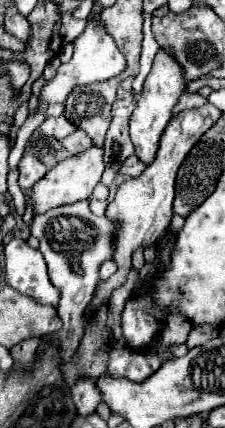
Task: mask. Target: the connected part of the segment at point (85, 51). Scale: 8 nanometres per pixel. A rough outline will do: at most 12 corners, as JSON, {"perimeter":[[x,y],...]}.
{"perimeter":[[101,18],[73,40],[73,58],[43,86],[41,98],[65,102],[75,86],[123,72],[125,56]]}

